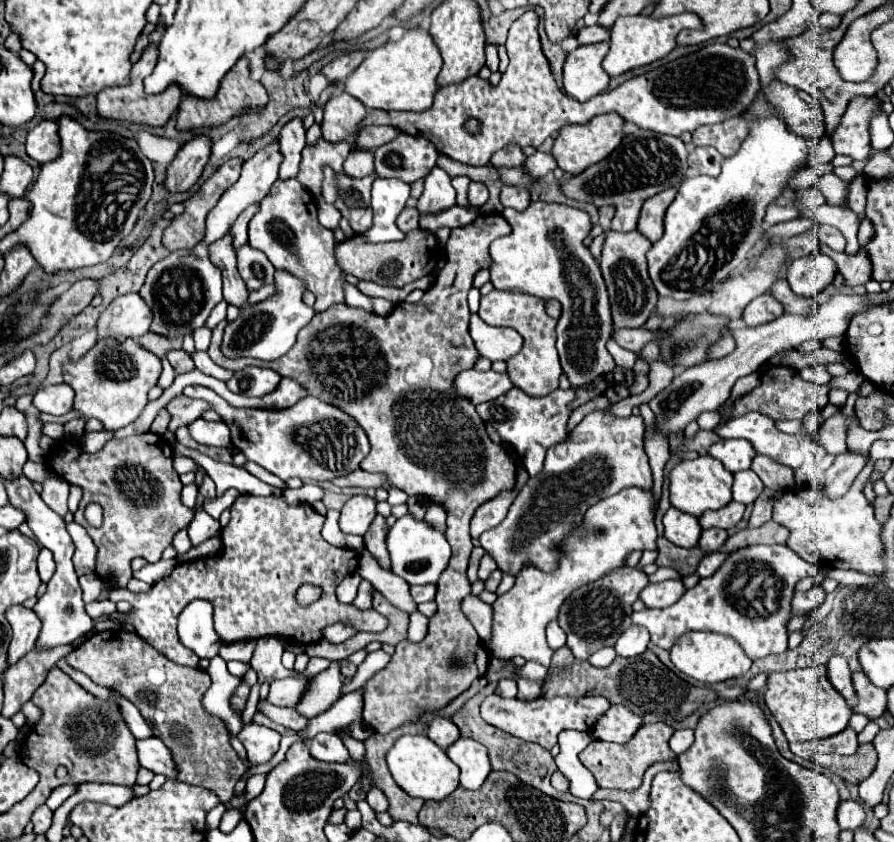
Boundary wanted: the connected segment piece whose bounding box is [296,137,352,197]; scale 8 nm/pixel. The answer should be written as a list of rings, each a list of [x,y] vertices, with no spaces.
[[[320,137],[314,145],[304,147],[302,161],[300,161],[300,171],[298,171],[296,179],[314,197],[320,197],[322,167],[330,165],[336,173],[340,173],[342,171],[342,163],[344,163],[346,155],[350,153],[350,149],[352,149],[352,145],[348,141],[330,143],[330,141]]]

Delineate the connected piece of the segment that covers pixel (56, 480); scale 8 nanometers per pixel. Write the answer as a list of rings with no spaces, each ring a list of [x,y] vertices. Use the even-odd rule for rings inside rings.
[[[54,475],[54,477],[50,477],[50,479],[44,481],[42,499],[60,517],[64,517],[68,513],[68,489],[70,489],[68,481],[64,481],[58,475]]]

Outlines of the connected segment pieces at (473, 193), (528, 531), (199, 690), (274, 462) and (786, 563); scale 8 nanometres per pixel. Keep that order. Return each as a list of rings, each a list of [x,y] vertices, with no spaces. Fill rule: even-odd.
[[[470,183],[468,201],[472,207],[482,207],[488,201],[488,187],[484,183]]]
[[[608,411],[586,415],[582,423],[574,427],[566,443],[550,447],[542,473],[528,479],[504,521],[480,535],[480,545],[494,555],[502,571],[512,575],[516,575],[528,559],[536,567],[552,571],[558,561],[556,545],[578,527],[588,507],[614,495],[622,487],[652,487],[652,471],[644,453],[644,434],[642,417],[610,419]]]
[[[122,629],[94,633],[70,655],[66,655],[64,661],[70,667],[86,673],[94,683],[112,687],[118,695],[126,697],[140,709],[142,717],[150,721],[156,735],[170,749],[178,781],[208,787],[220,797],[222,803],[230,801],[234,795],[234,785],[246,773],[248,765],[242,763],[232,749],[224,721],[210,717],[202,709],[200,699],[210,687],[210,675],[204,669],[174,665],[170,659],[154,651],[154,647],[150,647],[142,637]],[[174,723],[182,723],[190,729],[192,747],[182,747],[170,739],[170,727]]]
[[[188,385],[184,389],[184,395],[206,401],[228,425],[232,447],[238,447],[248,461],[258,463],[260,467],[278,475],[284,481],[292,477],[332,481],[354,471],[370,451],[366,433],[362,431],[362,427],[358,427],[354,419],[350,419],[350,415],[334,405],[314,399],[312,395],[306,395],[296,405],[286,409],[232,407],[218,393],[202,385]]]
[[[748,545],[728,553],[726,561],[712,577],[700,579],[698,585],[688,589],[674,605],[664,609],[646,607],[638,613],[632,613],[632,623],[646,627],[650,631],[652,643],[662,649],[670,649],[678,641],[678,637],[682,637],[688,631],[710,631],[732,637],[750,659],[772,653],[784,653],[788,649],[788,621],[792,619],[790,615],[792,615],[794,589],[796,583],[808,573],[816,573],[816,567],[804,561],[788,545]]]

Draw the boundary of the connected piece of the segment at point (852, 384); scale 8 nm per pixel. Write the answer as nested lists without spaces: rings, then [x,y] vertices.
[[[854,371],[854,373],[850,373],[850,375],[844,375],[844,377],[834,377],[834,379],[832,379],[832,387],[846,389],[848,393],[856,393],[862,381],[864,381],[864,379],[862,379],[862,373]]]

